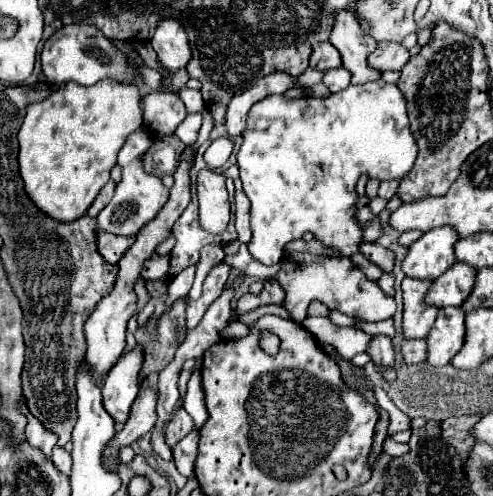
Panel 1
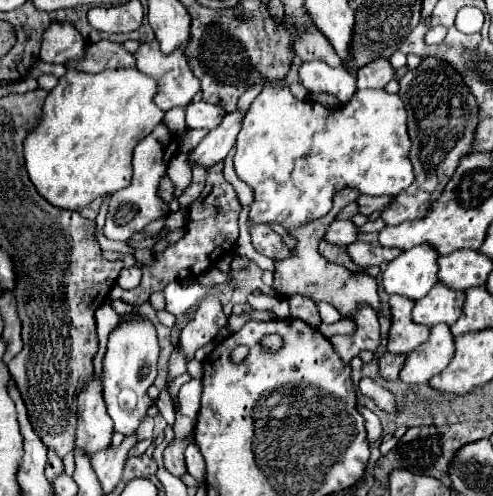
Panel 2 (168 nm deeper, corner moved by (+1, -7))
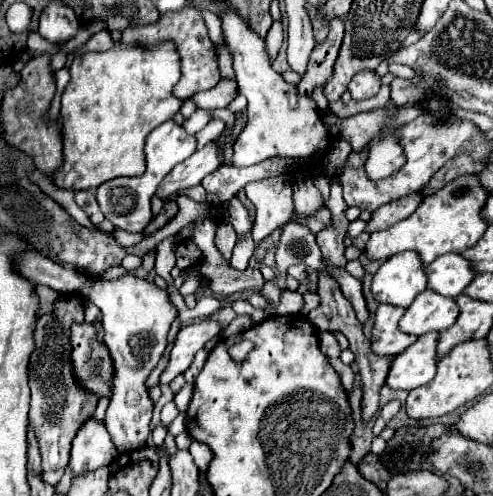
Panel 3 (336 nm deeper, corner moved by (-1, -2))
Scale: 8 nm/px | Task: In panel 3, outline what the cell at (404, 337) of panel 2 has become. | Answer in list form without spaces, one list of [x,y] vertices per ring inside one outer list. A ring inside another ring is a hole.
[[[386,303],[378,305],[372,331],[372,351],[376,355],[400,355],[418,339],[416,335],[404,335],[404,331],[400,331],[398,321],[404,311],[406,309],[402,307],[392,307]]]

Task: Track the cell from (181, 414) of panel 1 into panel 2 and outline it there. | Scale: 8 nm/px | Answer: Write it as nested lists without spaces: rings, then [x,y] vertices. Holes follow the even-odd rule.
[[[192,434],[188,440],[182,440],[182,442],[170,442],[164,450],[164,466],[170,474],[174,474],[176,478],[182,478],[186,472],[186,460],[184,460],[184,450],[186,446],[192,442]]]

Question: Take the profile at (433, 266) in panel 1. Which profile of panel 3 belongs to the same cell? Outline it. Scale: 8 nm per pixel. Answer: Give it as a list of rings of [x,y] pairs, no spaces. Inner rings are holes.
[[[402,251],[384,265],[372,279],[372,293],[380,303],[410,307],[412,299],[426,289],[426,267],[420,263],[416,251]]]

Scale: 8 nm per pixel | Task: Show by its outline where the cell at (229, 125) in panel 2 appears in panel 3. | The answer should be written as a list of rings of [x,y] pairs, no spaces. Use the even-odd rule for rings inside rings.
[[[212,141],[204,145],[202,149],[196,149],[196,155],[184,159],[184,163],[178,163],[166,177],[164,183],[160,183],[156,195],[160,199],[166,199],[168,195],[176,195],[178,189],[194,187],[198,185],[206,175],[216,171],[220,167],[220,147],[218,141]]]

